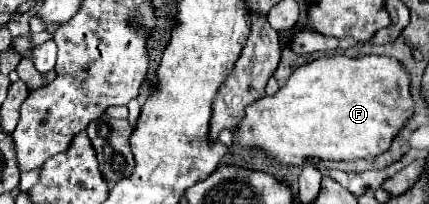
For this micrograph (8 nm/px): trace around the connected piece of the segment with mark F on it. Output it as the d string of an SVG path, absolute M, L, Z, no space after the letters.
M335 54L335 56L325 56L319 60L313 60L309 64L299 66L291 78L287 80L287 84L275 94L275 96L263 96L261 100L257 100L257 104L251 104L251 108L245 114L245 120L241 120L241 124L235 128L235 138L245 146L245 148L261 148L267 156L275 158L281 164L293 164L299 166L307 160L355 160L355 158L365 158L371 160L379 154L383 154L393 138L399 134L399 130L405 126L405 122L413 116L413 98L411 98L411 74L405 70L405 66L391 56L361 56L361 58L349 58L345 54Z

